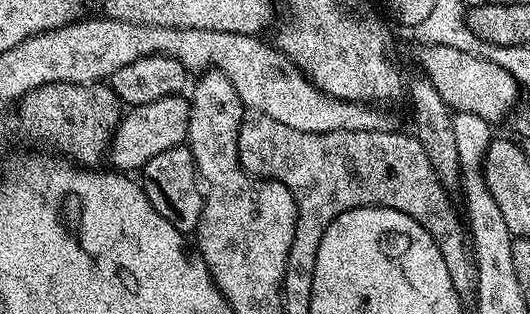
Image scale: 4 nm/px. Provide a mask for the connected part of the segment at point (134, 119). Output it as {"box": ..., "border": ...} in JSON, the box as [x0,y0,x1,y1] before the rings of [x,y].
{"box":[110,96,190,171],"border":[[[187,96],[163,97],[154,103],[131,106],[121,116],[120,126],[112,136],[110,150],[111,168],[116,171],[143,170],[144,164],[154,155],[162,155],[162,151],[170,151],[170,147],[178,147],[188,140],[188,114],[190,101]]]}

